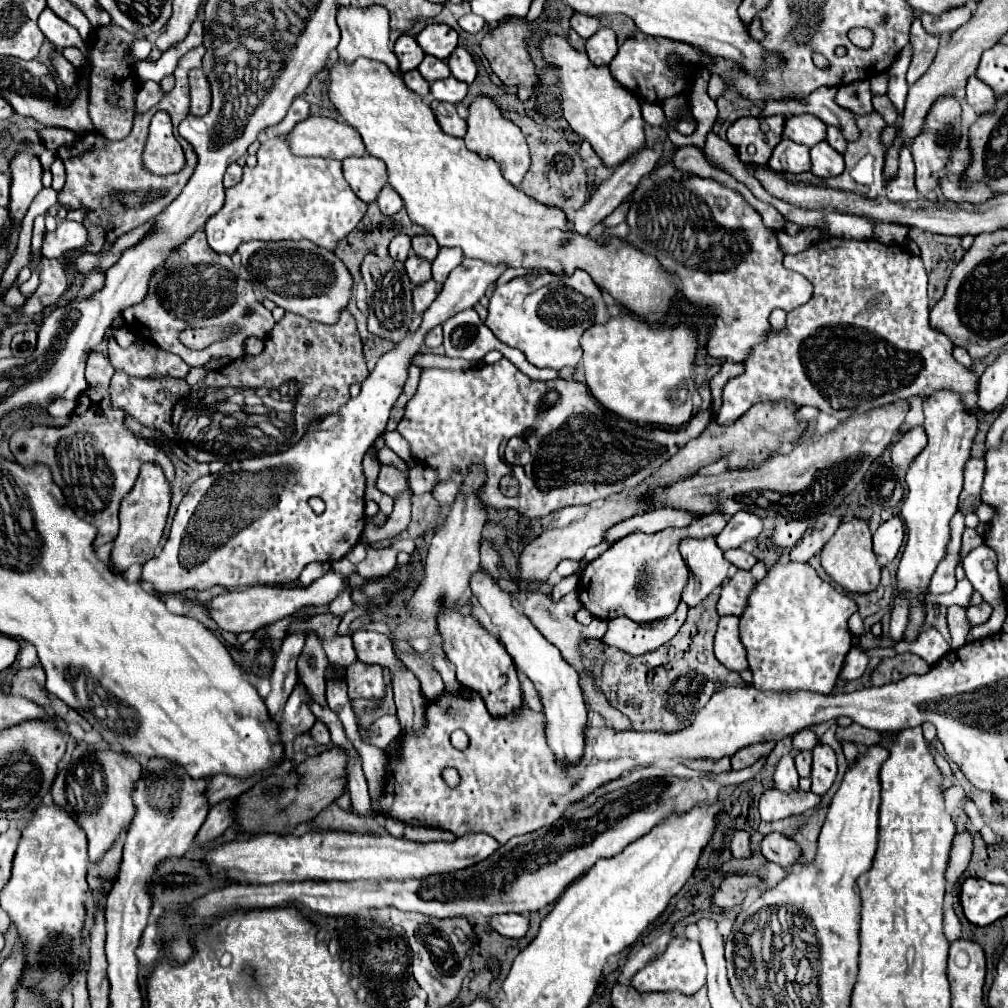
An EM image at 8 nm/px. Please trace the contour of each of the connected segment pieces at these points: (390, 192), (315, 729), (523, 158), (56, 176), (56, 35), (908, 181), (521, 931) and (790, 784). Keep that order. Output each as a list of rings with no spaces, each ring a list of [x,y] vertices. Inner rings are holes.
[[[385,185],[381,189],[381,193],[377,197],[377,203],[383,209],[383,213],[387,213],[387,215],[395,215],[403,207],[403,199],[399,197],[399,193],[391,185]]]
[[[320,721],[315,722],[310,733],[319,745],[326,746],[331,740],[327,727],[325,727],[325,725],[323,725]]]
[[[477,97],[471,107],[469,107],[469,119],[467,119],[467,135],[465,135],[465,145],[469,151],[477,153],[479,157],[493,157],[495,163],[501,167],[501,173],[503,177],[519,187],[529,165],[531,165],[531,159],[529,159],[529,149],[527,149],[527,141],[521,133],[521,129],[507,121],[501,113],[501,109],[493,103],[493,99],[485,99],[485,97]]]
[[[61,159],[53,161],[51,175],[53,175],[53,185],[63,185],[65,183],[65,169],[63,169],[63,161]]]
[[[45,9],[39,17],[39,29],[43,31],[43,35],[57,47],[57,49],[65,49],[65,47],[77,47],[83,53],[87,53],[87,43],[81,39],[79,31],[75,27],[71,27],[69,23],[65,23],[63,19],[59,19],[51,9]]]
[[[901,151],[899,159],[899,173],[895,179],[887,181],[887,197],[899,201],[915,201],[919,193],[915,189],[915,165],[909,151]]]
[[[505,913],[505,915],[499,915],[499,917],[491,917],[489,923],[503,937],[511,937],[511,939],[525,937],[525,933],[529,929],[529,919],[525,919],[523,915],[515,915],[515,913]]]
[[[793,755],[781,757],[781,761],[775,767],[773,781],[775,781],[775,787],[785,793],[793,793],[799,789],[799,775],[797,775],[797,769],[793,763]]]

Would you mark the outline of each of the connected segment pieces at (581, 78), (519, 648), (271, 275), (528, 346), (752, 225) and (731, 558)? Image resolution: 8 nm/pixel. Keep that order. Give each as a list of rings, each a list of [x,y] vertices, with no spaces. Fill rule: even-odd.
[[[547,33],[541,37],[537,47],[541,49],[545,63],[551,65],[559,75],[563,117],[577,135],[591,143],[593,151],[609,169],[615,169],[623,157],[631,157],[639,145],[645,145],[645,121],[641,117],[639,99],[613,79],[609,67],[595,67],[585,51],[575,49],[563,35],[557,33]]]
[[[481,569],[475,571],[471,575],[469,589],[477,597],[481,607],[489,613],[491,623],[499,629],[499,639],[503,641],[513,663],[533,681],[535,689],[539,691],[545,707],[543,713],[547,743],[551,743],[551,749],[555,751],[557,759],[565,763],[577,761],[583,753],[583,727],[587,725],[587,709],[583,693],[579,689],[579,673],[571,665],[567,665],[567,661],[561,657],[561,651],[535,629],[529,617],[517,611],[517,607],[513,605],[513,597],[505,593],[489,573],[483,573]]]
[[[309,239],[301,241],[251,241],[239,247],[241,265],[251,275],[263,297],[271,299],[277,307],[297,313],[309,321],[333,325],[339,321],[341,311],[347,309],[353,293],[353,277],[343,261],[329,249],[323,249]],[[291,273],[291,275],[289,275]],[[297,279],[301,281],[297,281]]]
[[[581,269],[573,275],[525,275],[505,285],[497,285],[487,309],[489,315],[485,325],[501,343],[521,349],[533,365],[557,371],[565,365],[575,367],[583,355],[579,345],[583,331],[593,323],[609,319],[599,287],[589,273]]]
[[[671,161],[655,169],[651,177],[643,177],[629,195],[627,225],[629,235],[625,241],[647,255],[653,255],[663,269],[675,273],[681,281],[683,295],[701,309],[711,323],[707,353],[715,359],[743,363],[753,347],[767,337],[771,311],[783,309],[789,313],[807,303],[813,293],[813,285],[803,275],[783,267],[783,251],[775,231],[765,227],[759,211],[755,211],[739,191],[733,191],[715,179],[683,173]]]
[[[729,549],[729,551],[725,551],[725,559],[729,563],[733,563],[737,569],[751,569],[757,563],[757,559],[751,553],[745,553],[743,549]]]

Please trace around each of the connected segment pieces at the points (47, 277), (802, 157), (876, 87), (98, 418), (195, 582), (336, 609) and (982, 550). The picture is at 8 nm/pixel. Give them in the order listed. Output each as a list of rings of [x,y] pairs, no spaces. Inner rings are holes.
[[[41,257],[39,265],[31,261],[31,271],[39,273],[40,284],[37,291],[31,295],[31,299],[21,307],[23,313],[27,313],[27,315],[35,315],[35,313],[43,311],[45,307],[57,303],[59,297],[67,289],[65,263],[47,261],[45,257]]]
[[[783,139],[775,149],[769,159],[771,169],[783,171],[783,173],[805,173],[811,171],[811,157],[809,149],[805,145],[793,143],[789,139]]]
[[[889,73],[871,77],[871,95],[887,95],[887,83],[889,83]]]
[[[91,351],[87,359],[85,379],[87,389],[79,395],[77,407],[69,417],[65,427],[35,425],[31,429],[15,431],[9,439],[11,453],[17,463],[29,467],[33,463],[45,463],[53,471],[55,483],[61,487],[69,507],[85,521],[99,529],[95,547],[101,547],[113,541],[119,533],[119,505],[121,499],[131,491],[139,475],[139,467],[147,461],[155,461],[163,467],[167,481],[175,479],[175,469],[171,459],[153,443],[147,443],[125,425],[127,413],[113,409],[109,397],[109,381],[113,377],[113,367],[107,355]],[[107,467],[111,469],[111,481],[107,485]]]
[[[463,259],[459,267],[455,267],[449,279],[443,283],[443,291],[431,303],[431,307],[423,313],[423,323],[415,333],[409,333],[403,341],[399,341],[391,351],[387,351],[371,371],[371,375],[363,381],[361,393],[349,399],[337,413],[327,415],[325,419],[311,423],[303,435],[303,439],[289,447],[283,453],[253,457],[243,461],[231,461],[223,471],[209,473],[199,477],[183,497],[169,539],[163,551],[149,559],[143,565],[141,581],[149,583],[157,593],[181,593],[187,589],[207,589],[213,585],[221,585],[225,589],[243,589],[257,583],[263,585],[281,585],[297,581],[303,567],[313,561],[337,561],[351,551],[365,529],[363,521],[363,493],[365,493],[365,475],[363,475],[363,455],[371,447],[371,443],[385,431],[389,413],[403,391],[407,381],[409,367],[413,357],[419,353],[423,345],[423,337],[435,325],[441,325],[449,317],[457,315],[463,309],[471,309],[493,285],[499,275],[505,271],[505,265],[487,265],[475,259]],[[319,497],[325,501],[325,511],[315,515],[309,507],[309,499]]]
[[[347,591],[339,593],[339,595],[331,601],[331,607],[329,607],[329,611],[335,613],[335,615],[345,615],[349,609],[353,609],[353,603],[351,603],[351,599],[347,597]]]
[[[981,545],[963,559],[963,569],[965,569],[967,579],[975,587],[975,591],[981,593],[983,601],[987,601],[993,607],[991,619],[983,625],[973,627],[971,635],[975,639],[983,639],[991,633],[999,633],[1003,627],[1003,621],[1007,617],[1007,609],[1005,609],[1005,601],[1003,601],[1003,591],[999,589],[995,553],[991,553],[991,549],[987,549],[985,545]]]

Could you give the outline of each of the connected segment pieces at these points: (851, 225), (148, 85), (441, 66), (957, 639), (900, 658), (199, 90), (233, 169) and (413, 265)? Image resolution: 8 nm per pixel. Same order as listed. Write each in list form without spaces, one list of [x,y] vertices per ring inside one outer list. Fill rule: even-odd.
[[[827,213],[827,227],[831,235],[847,239],[871,239],[875,225],[863,217],[843,217],[843,213]]]
[[[145,81],[145,83],[141,83],[141,87],[139,87],[139,93],[137,93],[137,113],[143,113],[143,111],[147,111],[147,109],[151,109],[151,105],[155,105],[155,103],[159,103],[159,99],[163,97],[165,93],[161,91],[161,87],[159,87],[159,83],[155,83],[155,81]]]
[[[425,55],[425,59],[421,61],[419,65],[419,73],[429,81],[439,81],[439,79],[447,79],[451,73],[449,73],[449,67],[445,61],[437,59],[437,57],[431,57],[431,55]]]
[[[949,607],[947,611],[947,621],[949,621],[949,631],[951,631],[951,647],[961,647],[965,645],[965,637],[969,633],[967,629],[967,619],[965,619],[965,609],[963,607]]]
[[[901,651],[901,653],[897,653],[897,657],[881,661],[881,665],[871,673],[871,685],[881,687],[885,683],[905,679],[907,675],[913,675],[913,673],[923,675],[929,669],[931,669],[931,665],[927,665],[921,657]]]
[[[189,78],[189,89],[191,89],[191,107],[189,115],[205,115],[211,107],[211,91],[207,85],[207,79]]]
[[[231,163],[229,167],[227,167],[227,173],[225,173],[225,185],[227,187],[233,187],[233,185],[237,185],[241,181],[241,167],[237,165],[237,163]]]
[[[413,251],[409,253],[409,257],[407,257],[407,261],[405,261],[405,269],[407,269],[407,275],[411,277],[411,281],[413,281],[415,285],[431,279],[431,263],[429,263],[427,259],[415,255]]]

